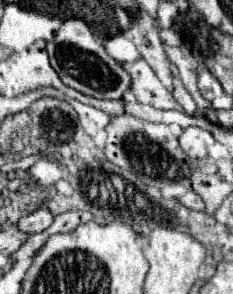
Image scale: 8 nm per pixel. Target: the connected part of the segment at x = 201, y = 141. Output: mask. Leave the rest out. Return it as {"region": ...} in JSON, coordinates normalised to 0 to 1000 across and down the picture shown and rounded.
{"region":[[[811,429],[768,463],[768,483],[777,483],[777,503],[794,510],[803,531],[820,531],[820,537],[880,537],[888,517],[897,517],[897,497],[923,483],[923,469],[880,435]]]}

